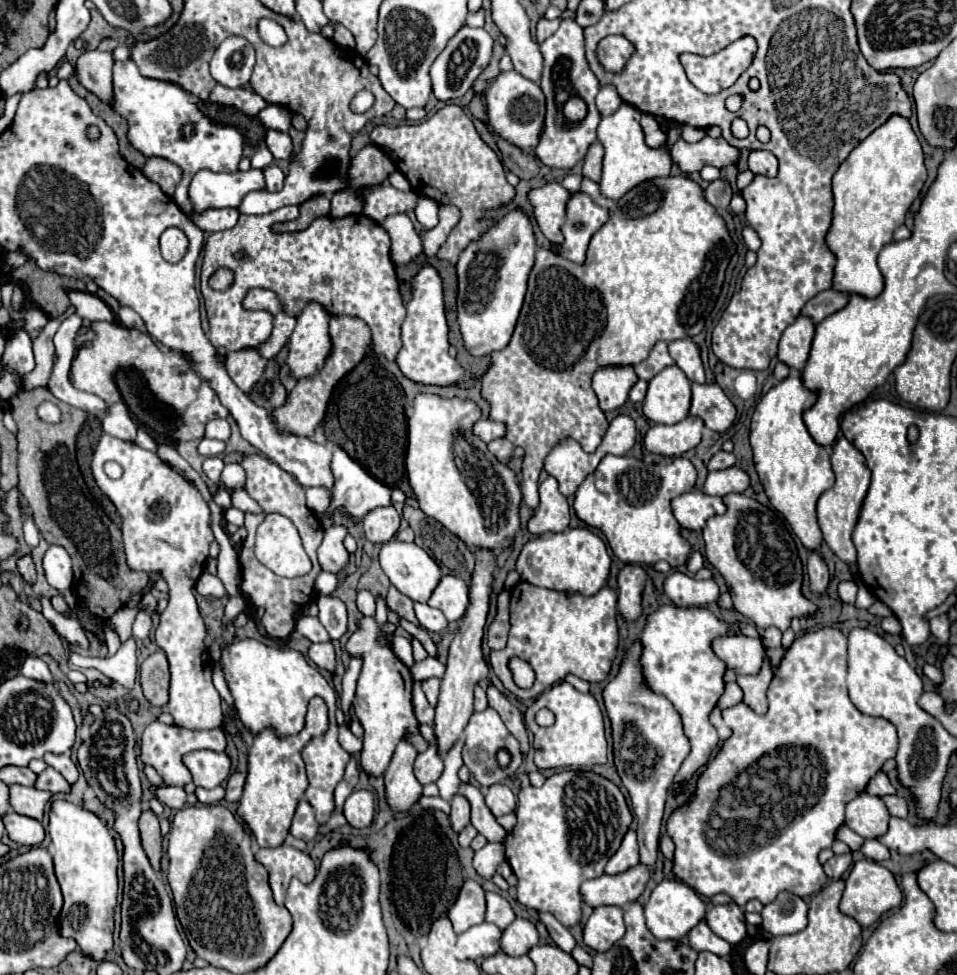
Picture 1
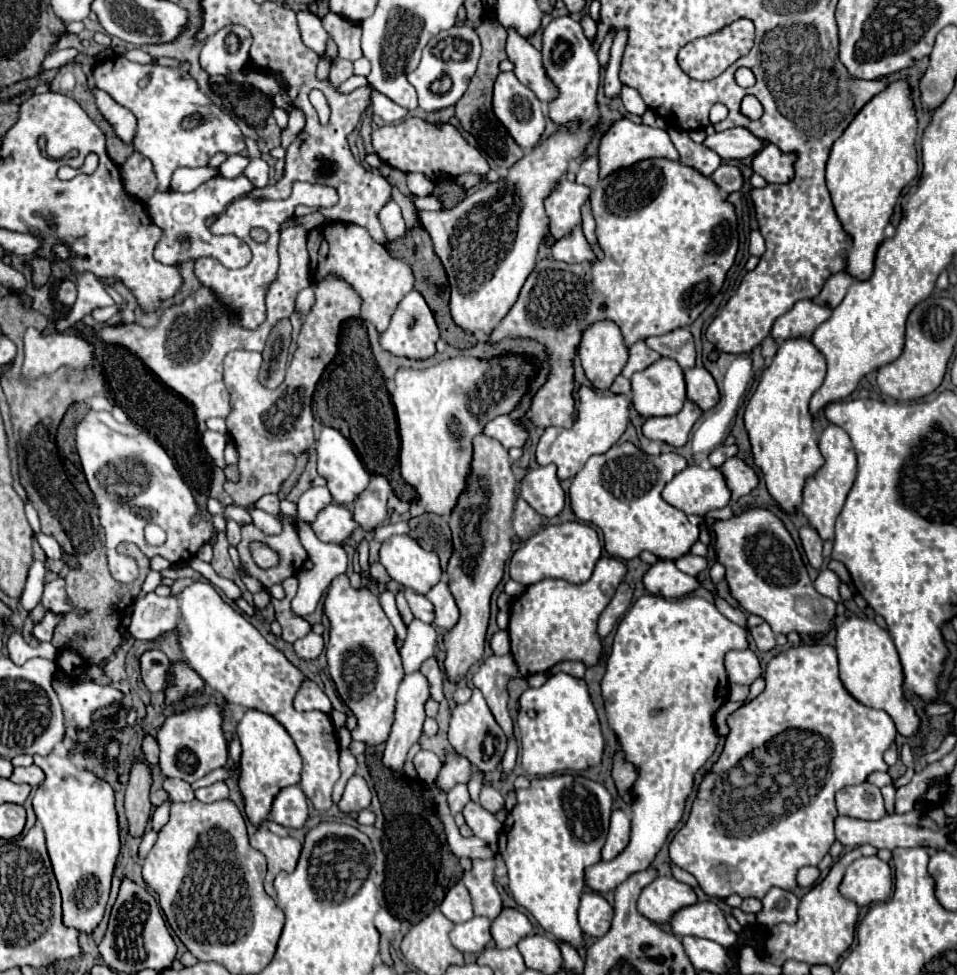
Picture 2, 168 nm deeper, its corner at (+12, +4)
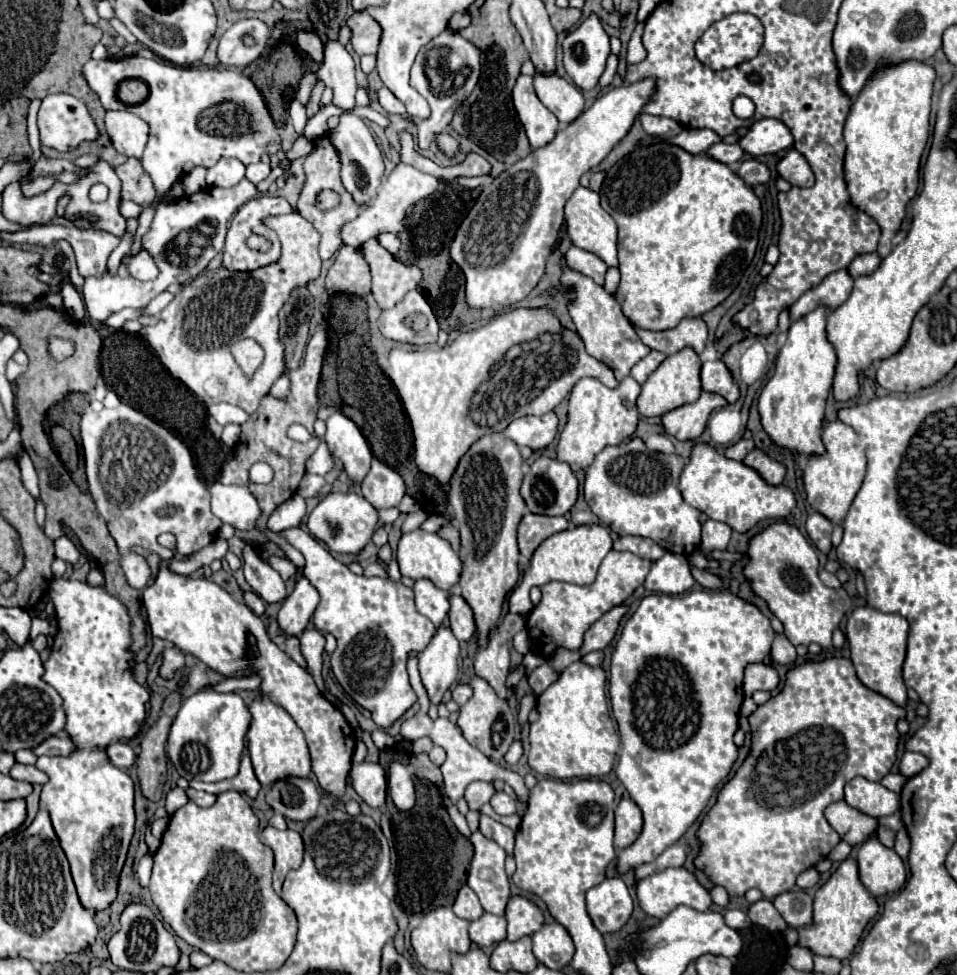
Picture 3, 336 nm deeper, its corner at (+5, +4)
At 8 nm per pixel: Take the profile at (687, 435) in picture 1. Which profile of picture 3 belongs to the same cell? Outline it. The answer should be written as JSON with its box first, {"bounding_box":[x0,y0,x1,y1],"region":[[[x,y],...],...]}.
{"bounding_box":[662,393,726,441],"region":[[[702,393],[696,403],[682,405],[674,411],[668,411],[662,417],[664,431],[676,437],[678,441],[696,441],[706,427],[708,415],[722,405],[726,405],[726,401],[720,395]]]}

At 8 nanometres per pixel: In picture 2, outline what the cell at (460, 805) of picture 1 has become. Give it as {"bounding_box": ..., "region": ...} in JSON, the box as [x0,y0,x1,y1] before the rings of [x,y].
{"bounding_box":[449,785,469,813],"region":[[[457,785],[453,787],[453,791],[449,791],[449,807],[455,813],[463,811],[463,807],[469,803],[469,791],[467,791],[467,785]]]}

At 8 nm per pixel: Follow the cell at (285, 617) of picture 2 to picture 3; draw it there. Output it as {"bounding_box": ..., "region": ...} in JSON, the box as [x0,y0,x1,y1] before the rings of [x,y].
{"bounding_box":[284,637,306,667],"region":[[[288,637],[288,639],[286,639],[286,645],[284,645],[284,651],[286,651],[298,665],[306,667],[304,657],[300,655],[300,641],[298,641],[298,637]]]}

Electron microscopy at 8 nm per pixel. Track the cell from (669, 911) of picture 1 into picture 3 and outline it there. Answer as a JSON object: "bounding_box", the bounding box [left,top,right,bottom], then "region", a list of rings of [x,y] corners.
{"bounding_box":[636,867,712,919],"region":[[[684,867],[666,869],[638,881],[636,895],[640,907],[656,919],[662,919],[678,905],[688,905],[696,911],[706,911],[712,905],[708,891]]]}

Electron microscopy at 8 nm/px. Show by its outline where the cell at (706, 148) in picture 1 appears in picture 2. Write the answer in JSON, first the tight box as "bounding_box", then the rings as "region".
{"bounding_box":[705,127,767,161],"region":[[[733,127],[721,133],[713,133],[705,139],[705,145],[709,149],[713,149],[715,153],[721,155],[721,159],[729,161],[729,159],[745,159],[745,157],[753,157],[755,153],[759,153],[763,149],[767,141],[753,135],[749,129],[745,127]]]}

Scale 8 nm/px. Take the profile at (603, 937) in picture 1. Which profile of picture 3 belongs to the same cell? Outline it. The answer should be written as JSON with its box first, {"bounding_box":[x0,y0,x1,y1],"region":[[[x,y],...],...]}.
{"bounding_box":[586,877,632,933],"region":[[[620,877],[604,879],[586,893],[588,915],[600,933],[614,933],[632,915],[632,897]]]}

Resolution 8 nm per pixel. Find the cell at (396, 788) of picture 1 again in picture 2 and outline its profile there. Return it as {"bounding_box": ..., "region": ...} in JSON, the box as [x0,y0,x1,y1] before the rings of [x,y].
{"bounding_box":[383,671,431,773],"region":[[[421,671],[409,673],[403,677],[399,693],[397,693],[397,707],[395,707],[395,723],[391,727],[391,735],[385,743],[385,751],[383,751],[383,763],[387,767],[391,767],[395,773],[403,773],[403,763],[407,759],[407,751],[411,749],[411,745],[419,739],[421,729],[423,729],[423,721],[425,721],[425,703],[429,701],[431,693],[429,693],[429,681]]]}

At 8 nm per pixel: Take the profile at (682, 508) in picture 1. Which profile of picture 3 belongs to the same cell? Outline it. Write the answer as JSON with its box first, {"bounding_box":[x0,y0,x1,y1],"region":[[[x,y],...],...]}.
{"bounding_box":[678,443,796,533],"region":[[[702,443],[694,445],[690,463],[680,475],[678,489],[690,507],[706,513],[714,521],[730,525],[740,533],[748,531],[762,519],[784,519],[796,505],[794,493],[788,487],[768,485],[754,469],[746,467],[740,461],[726,459],[722,453]]]}

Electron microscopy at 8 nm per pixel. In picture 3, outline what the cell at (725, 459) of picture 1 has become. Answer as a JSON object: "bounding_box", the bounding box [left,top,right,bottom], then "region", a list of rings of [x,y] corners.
{"bounding_box":[724,439,754,461],"region":[[[740,439],[740,441],[736,441],[734,445],[730,445],[724,451],[724,457],[734,459],[734,461],[742,461],[748,455],[748,451],[752,451],[752,449],[754,449],[754,441],[752,439]]]}

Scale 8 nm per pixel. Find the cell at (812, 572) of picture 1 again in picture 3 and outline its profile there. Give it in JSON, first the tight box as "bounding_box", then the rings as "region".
{"bounding_box":[806,513,832,555],"region":[[[812,513],[806,521],[806,531],[808,531],[808,537],[812,539],[812,543],[824,553],[828,555],[828,551],[832,549],[830,545],[830,535],[832,535],[832,523],[820,515],[820,513]]]}

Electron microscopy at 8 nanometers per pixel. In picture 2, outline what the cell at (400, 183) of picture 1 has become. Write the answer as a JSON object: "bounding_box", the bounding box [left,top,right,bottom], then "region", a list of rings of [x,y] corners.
{"bounding_box":[413,195,441,211],"region":[[[431,195],[429,197],[413,197],[413,201],[415,201],[415,207],[421,211],[439,211],[441,209],[441,203],[437,203],[437,199],[433,199]]]}

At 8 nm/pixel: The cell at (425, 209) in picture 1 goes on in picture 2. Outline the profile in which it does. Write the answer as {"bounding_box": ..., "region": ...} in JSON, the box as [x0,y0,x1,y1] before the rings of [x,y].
{"bounding_box":[417,121,595,333],"region":[[[569,121],[547,137],[541,147],[531,149],[519,159],[509,169],[507,177],[477,187],[449,211],[417,213],[449,275],[451,315],[459,327],[469,333],[491,333],[509,313],[525,279],[535,269],[539,245],[547,235],[549,217],[543,201],[567,173],[569,161],[583,155],[593,133],[595,127],[583,127],[579,121]]]}

